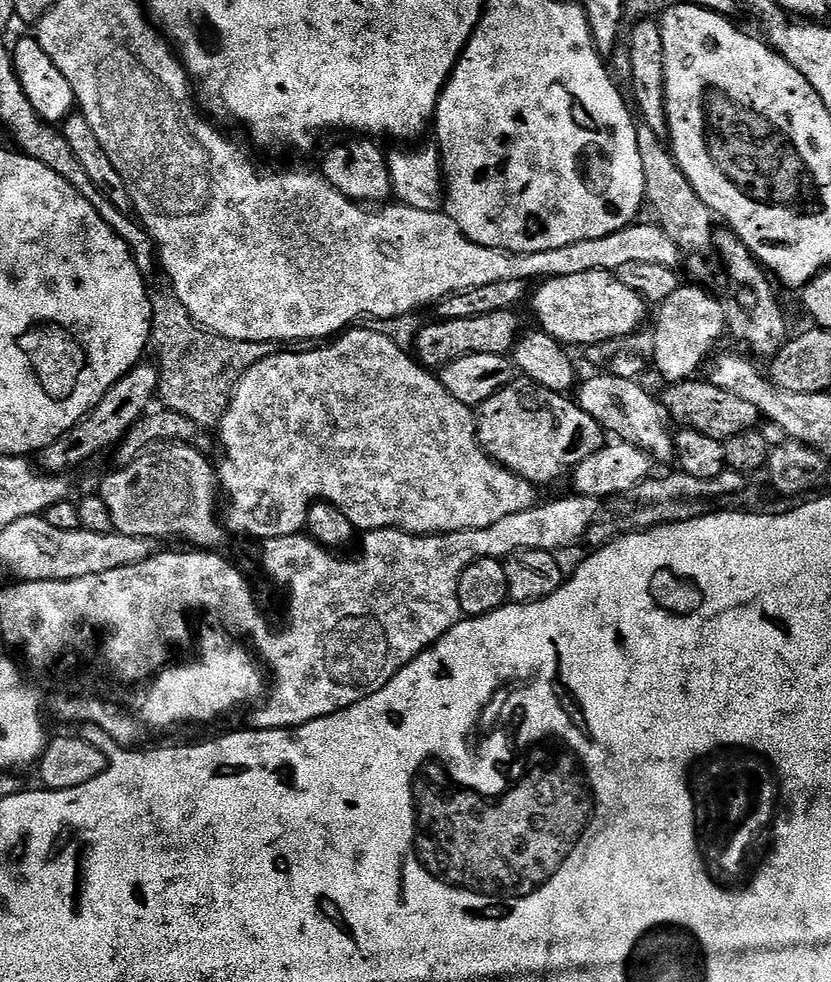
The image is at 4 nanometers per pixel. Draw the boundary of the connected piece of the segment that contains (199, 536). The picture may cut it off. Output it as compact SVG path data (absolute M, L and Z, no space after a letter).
M168 442L163 446L153 447L147 452L143 452L135 460L128 464L117 467L117 472L112 472L98 488L98 495L106 502L106 507L110 510L112 527L115 531L127 536L141 536L146 540L163 542L167 536L177 536L180 540L185 540L185 545L196 550L216 550L221 546L226 528L216 517L216 496L218 500L218 472L212 464L199 452L192 448L188 442Z

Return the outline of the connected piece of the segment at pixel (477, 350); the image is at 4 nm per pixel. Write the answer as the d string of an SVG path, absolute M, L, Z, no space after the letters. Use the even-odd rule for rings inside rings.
M515 311L495 312L478 318L454 318L439 322L425 323L417 333L414 345L415 359L429 370L445 368L458 358L466 358L470 354L502 354L508 356L516 347L516 341L522 335L520 320Z

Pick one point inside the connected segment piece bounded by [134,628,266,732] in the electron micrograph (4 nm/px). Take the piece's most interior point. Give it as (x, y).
(224, 676)

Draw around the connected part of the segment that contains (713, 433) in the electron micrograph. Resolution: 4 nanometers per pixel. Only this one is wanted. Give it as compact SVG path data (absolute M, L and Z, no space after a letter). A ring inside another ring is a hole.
M700 378L678 381L664 388L662 403L665 413L677 420L680 428L698 430L706 434L706 438L729 440L743 432L753 431L761 423L762 417L754 410L751 402L738 398L738 394L730 394L730 390L722 390Z

